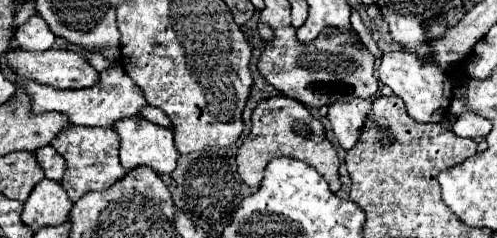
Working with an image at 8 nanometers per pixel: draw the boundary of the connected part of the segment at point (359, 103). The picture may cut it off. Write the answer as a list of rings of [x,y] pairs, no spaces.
[[[352,99],[348,103],[336,101],[328,107],[328,119],[342,149],[350,151],[356,145],[364,129],[364,123],[370,115],[370,109],[372,109],[372,101],[366,99]]]

